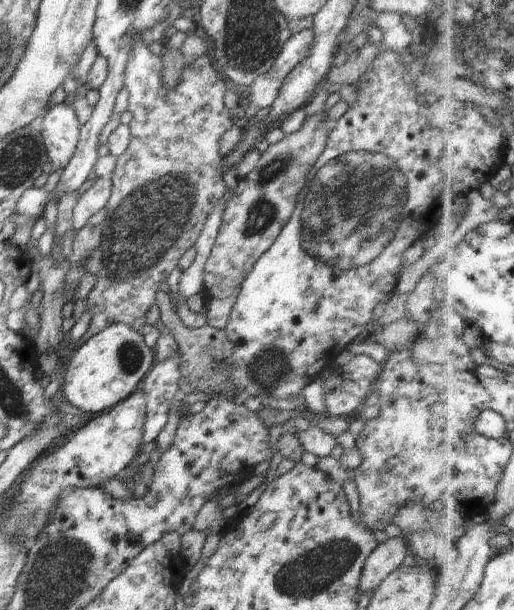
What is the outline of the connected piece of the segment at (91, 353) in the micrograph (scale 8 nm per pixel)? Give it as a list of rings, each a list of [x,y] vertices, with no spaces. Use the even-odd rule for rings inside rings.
[[[125,324],[110,325],[73,351],[61,383],[65,401],[85,413],[105,411],[139,389],[145,374],[153,367],[155,357],[154,348],[148,347],[144,342],[143,331],[135,331]]]

